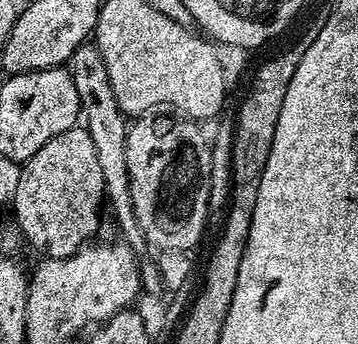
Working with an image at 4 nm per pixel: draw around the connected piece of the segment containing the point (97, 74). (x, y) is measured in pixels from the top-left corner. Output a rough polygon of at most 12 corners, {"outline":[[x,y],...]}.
{"outline":[[95,43],[71,55],[108,208],[134,253],[147,242],[127,175],[130,122]]}

